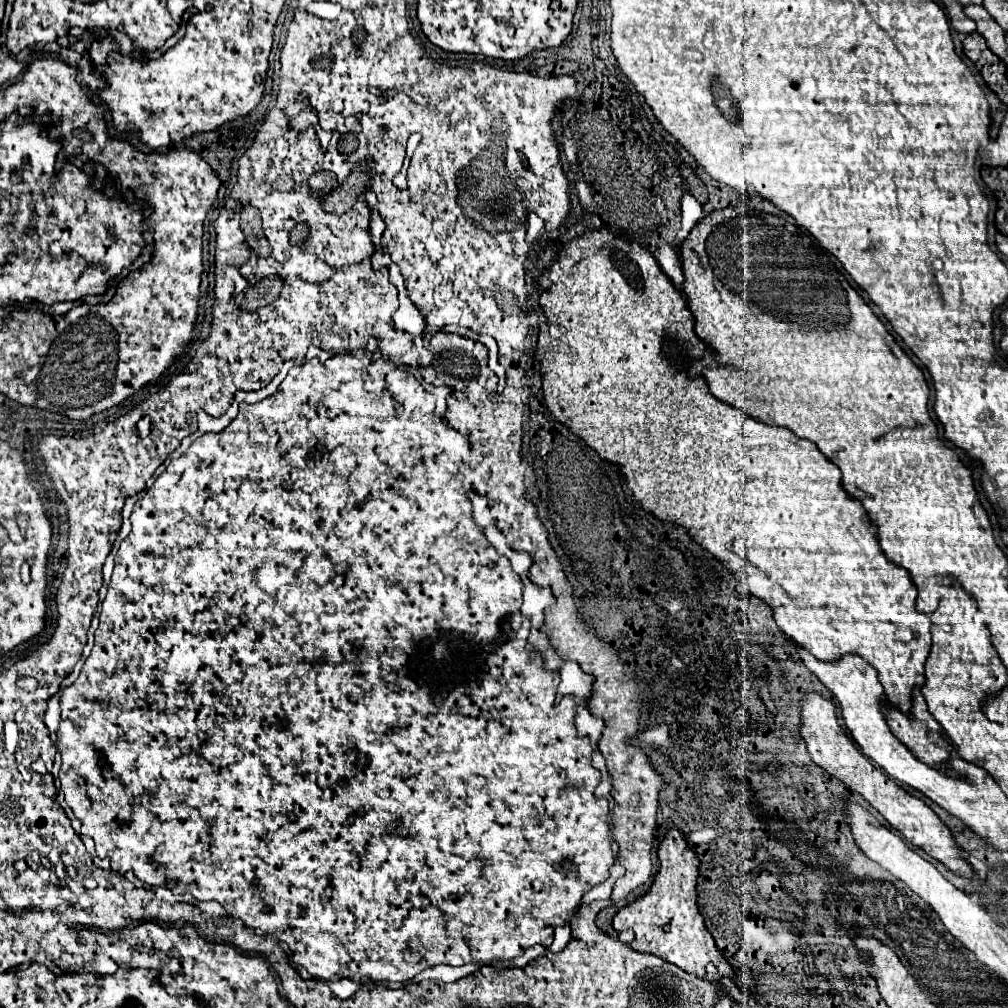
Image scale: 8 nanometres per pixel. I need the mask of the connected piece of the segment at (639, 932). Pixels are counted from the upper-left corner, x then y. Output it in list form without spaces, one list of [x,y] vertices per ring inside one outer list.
[[[670,828],[666,832],[658,848],[658,858],[660,858],[660,870],[654,878],[652,890],[646,896],[622,908],[614,916],[614,928],[618,932],[634,930],[636,938],[630,944],[634,950],[660,956],[662,960],[672,962],[684,972],[694,974],[702,980],[716,982],[723,977],[734,976],[734,969],[723,954],[720,954],[698,910],[696,882],[700,874],[698,872],[700,860],[698,854],[688,846],[684,834],[678,828]]]

